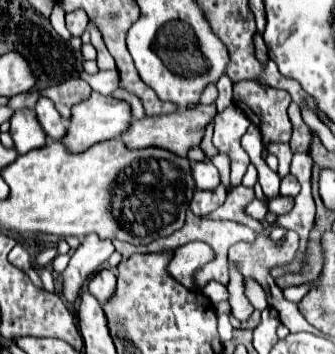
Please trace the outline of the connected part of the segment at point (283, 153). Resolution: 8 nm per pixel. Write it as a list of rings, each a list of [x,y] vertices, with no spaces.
[[[269,145],[269,153],[273,153],[273,155],[277,155],[277,159],[279,159],[279,171],[277,171],[277,175],[279,177],[287,177],[287,173],[289,173],[289,165],[291,165],[291,157],[293,157],[293,153],[289,151],[289,145]]]

